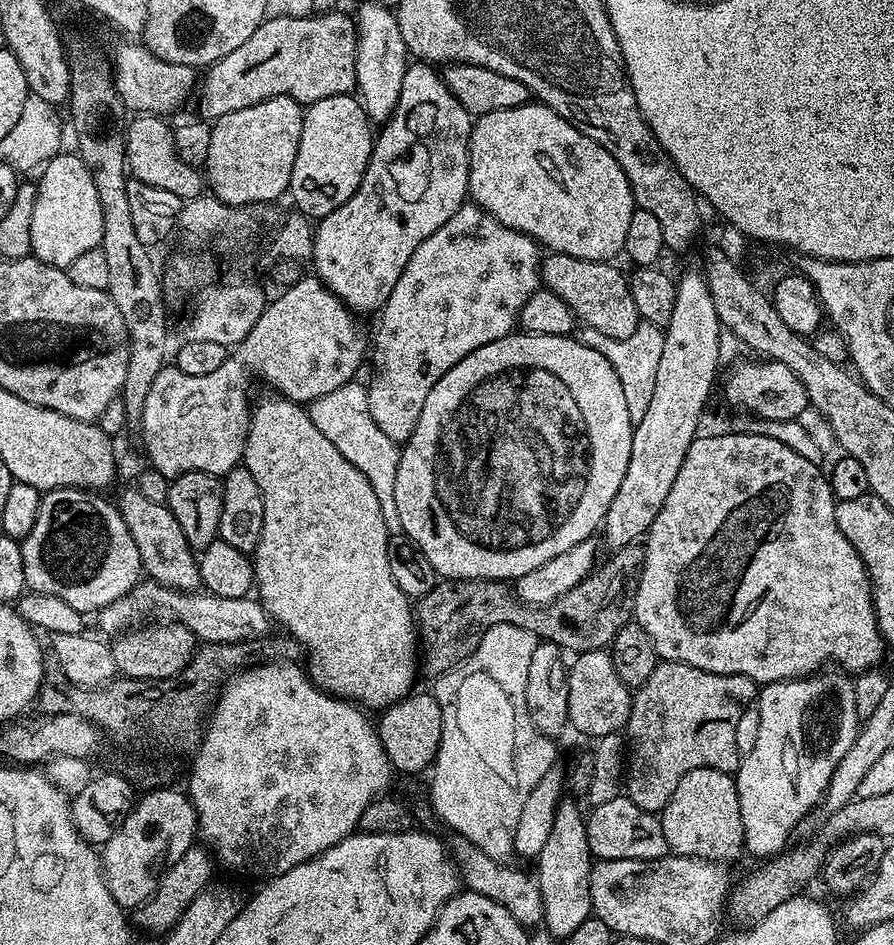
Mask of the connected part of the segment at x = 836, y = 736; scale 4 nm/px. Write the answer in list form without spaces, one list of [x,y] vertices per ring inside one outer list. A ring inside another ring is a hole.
[[[821,670],[799,680],[779,680],[763,685],[758,692],[760,721],[752,749],[743,753],[740,767],[734,773],[740,795],[740,813],[744,827],[744,847],[762,858],[772,858],[789,847],[792,831],[804,820],[804,815],[824,798],[830,778],[842,762],[842,756],[854,742],[858,731],[858,717],[854,702],[854,680],[843,670]]]

